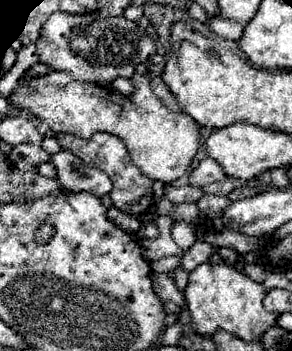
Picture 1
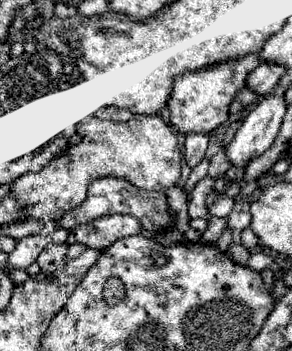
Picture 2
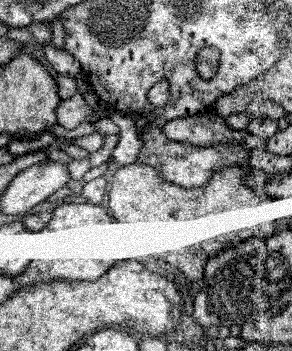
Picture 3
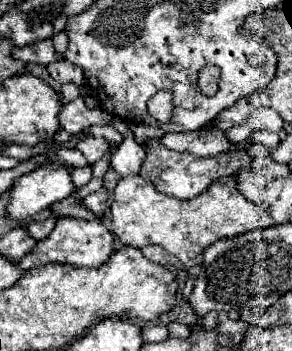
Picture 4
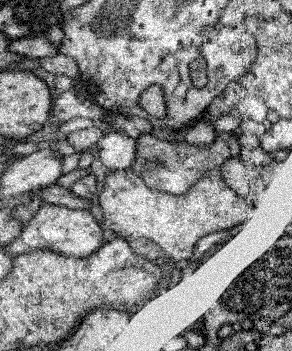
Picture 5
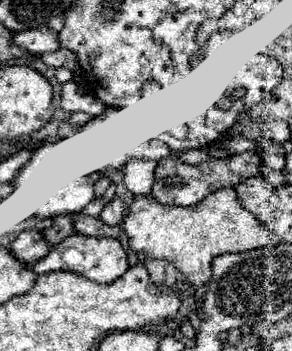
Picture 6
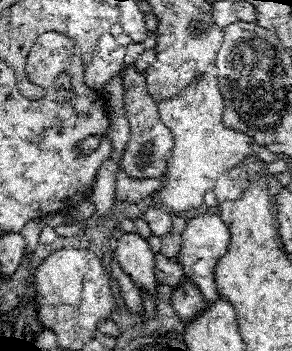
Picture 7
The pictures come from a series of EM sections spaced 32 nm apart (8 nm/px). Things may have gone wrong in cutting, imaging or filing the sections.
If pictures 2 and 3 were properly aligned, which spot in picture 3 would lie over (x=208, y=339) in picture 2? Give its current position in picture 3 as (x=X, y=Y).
(x=131, y=10)

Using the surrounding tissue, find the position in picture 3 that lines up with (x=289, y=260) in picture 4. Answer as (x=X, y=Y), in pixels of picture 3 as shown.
(x=290, y=272)

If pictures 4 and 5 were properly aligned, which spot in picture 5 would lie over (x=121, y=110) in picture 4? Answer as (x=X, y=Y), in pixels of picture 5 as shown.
(x=111, y=102)

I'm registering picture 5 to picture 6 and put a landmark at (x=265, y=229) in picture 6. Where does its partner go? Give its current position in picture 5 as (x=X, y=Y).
(x=243, y=204)

